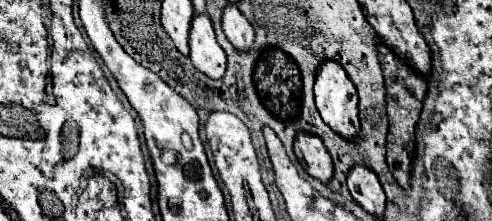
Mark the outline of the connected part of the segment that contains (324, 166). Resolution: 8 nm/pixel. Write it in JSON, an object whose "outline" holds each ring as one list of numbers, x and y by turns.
{"outline":[[300,131,294,139,294,153,310,177,322,183,332,179,332,159,320,137]]}

